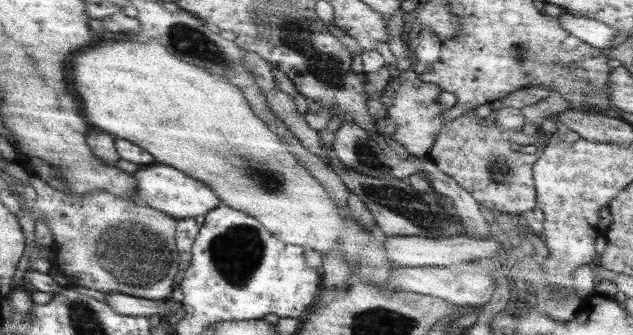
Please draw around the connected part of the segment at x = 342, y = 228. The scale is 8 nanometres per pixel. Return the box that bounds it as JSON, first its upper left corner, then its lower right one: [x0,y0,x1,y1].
[73,39,397,289]

